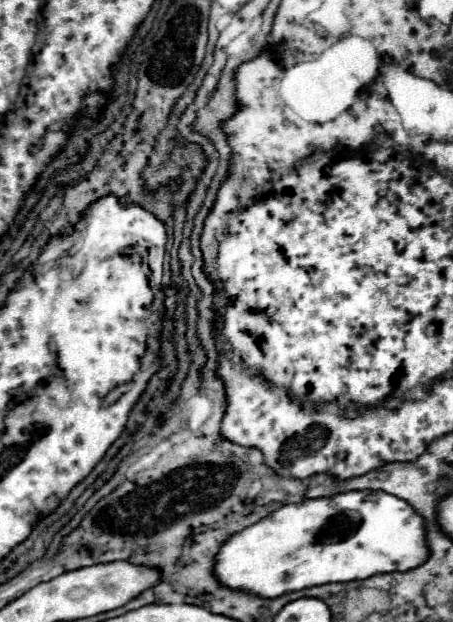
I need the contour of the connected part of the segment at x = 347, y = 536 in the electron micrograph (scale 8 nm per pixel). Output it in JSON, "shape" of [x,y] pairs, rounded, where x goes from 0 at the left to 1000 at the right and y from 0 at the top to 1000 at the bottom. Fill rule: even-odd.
{"shape":[[[764,789],[764,793],[746,793],[737,799],[720,799],[720,802],[675,802],[662,809],[645,809],[645,812],[627,812],[618,818],[609,818],[605,825],[587,828],[583,834],[574,834],[570,841],[508,860],[481,883],[481,889],[472,892],[472,912],[468,921],[481,931],[481,937],[490,944],[503,944],[512,950],[534,950],[534,953],[552,953],[552,957],[570,957],[578,963],[605,963],[618,960],[627,953],[640,950],[662,950],[662,947],[680,947],[680,944],[698,944],[698,941],[715,941],[715,937],[755,937],[755,934],[799,934],[812,931],[830,921],[865,921],[865,918],[901,918],[914,915],[923,908],[932,908],[932,902],[940,902],[940,850],[932,850],[932,831],[923,831],[923,825],[914,825],[914,818],[905,818],[905,812],[896,812],[896,805],[843,793],[843,789]]]}

